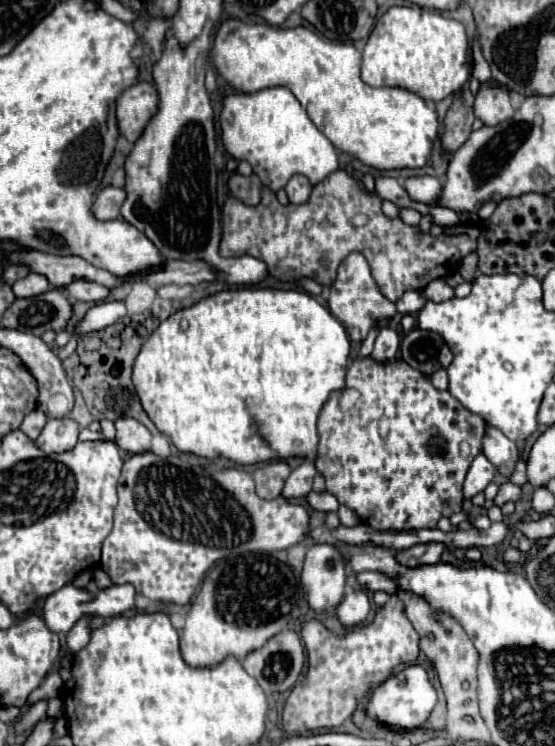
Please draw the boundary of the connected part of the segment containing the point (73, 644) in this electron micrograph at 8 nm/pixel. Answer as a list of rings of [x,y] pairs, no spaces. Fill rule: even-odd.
[[[82,617],[66,635],[66,654],[74,655],[90,639],[90,617]]]

